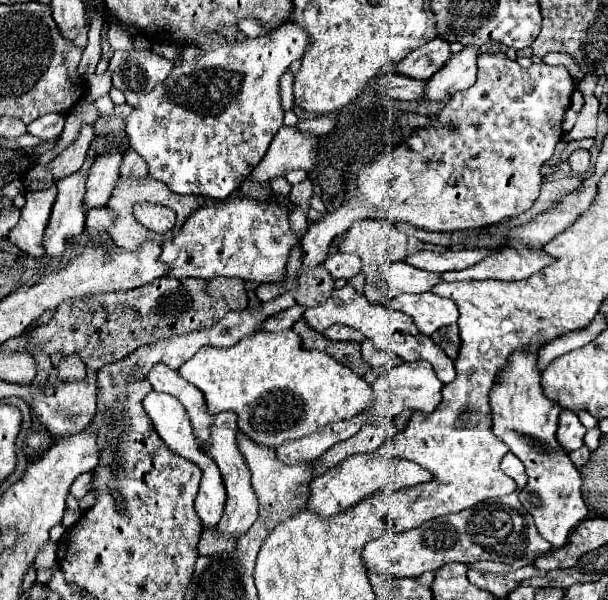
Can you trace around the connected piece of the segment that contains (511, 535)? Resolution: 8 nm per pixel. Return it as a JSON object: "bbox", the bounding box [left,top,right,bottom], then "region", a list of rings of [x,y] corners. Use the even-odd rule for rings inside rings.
{"bbox":[362,451,552,579],"region":[[[509,451],[502,459],[500,469],[506,475],[510,475],[518,485],[512,495],[478,503],[472,509],[464,509],[458,515],[446,515],[434,521],[426,521],[426,525],[420,525],[420,529],[412,529],[410,533],[390,533],[372,539],[362,549],[362,561],[366,569],[376,571],[386,579],[400,579],[400,577],[418,577],[426,571],[440,569],[446,563],[454,561],[460,563],[500,561],[514,565],[550,551],[552,545],[540,537],[530,513],[518,501],[518,493],[528,481],[522,461]]]}

